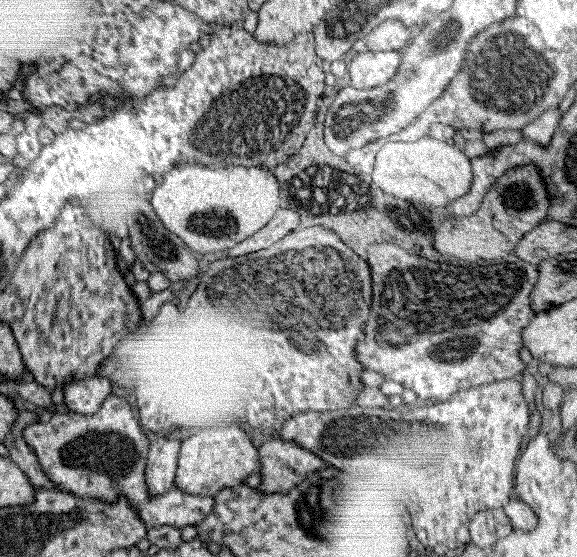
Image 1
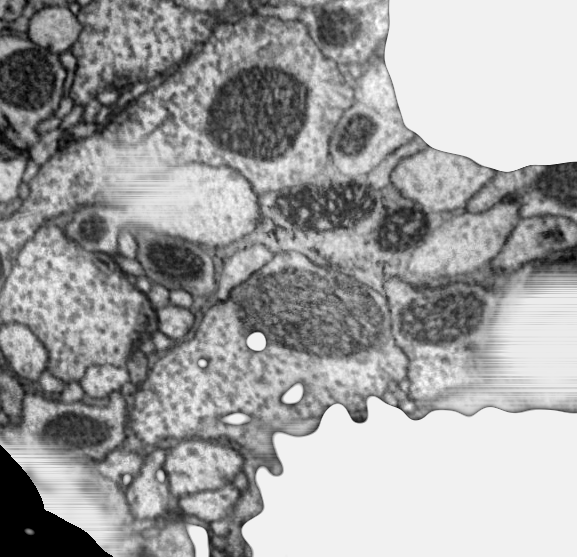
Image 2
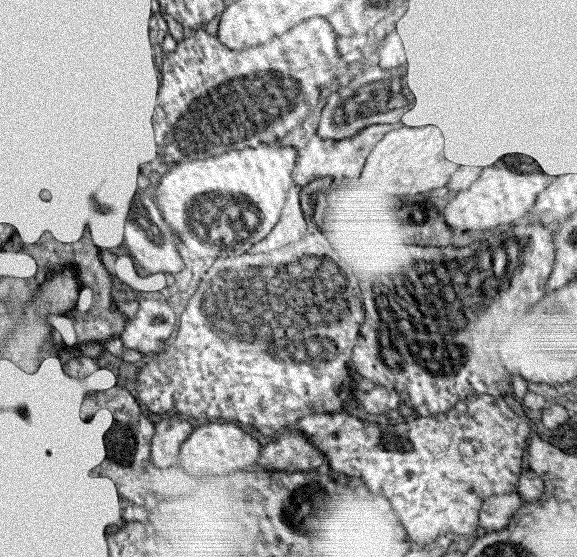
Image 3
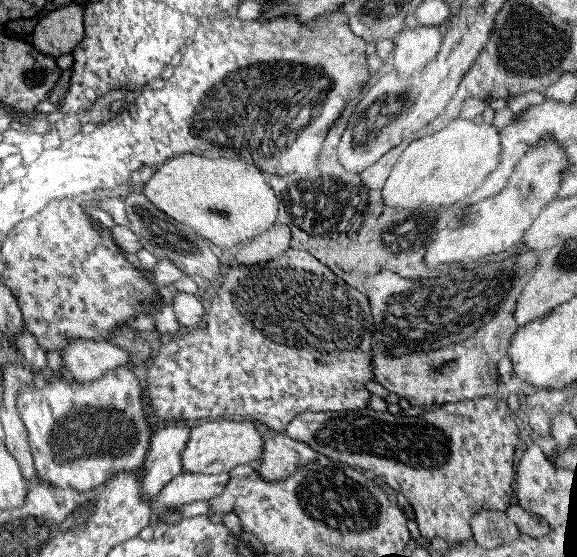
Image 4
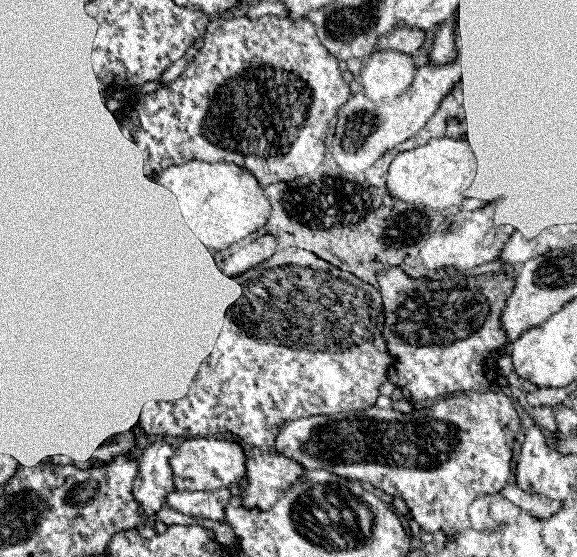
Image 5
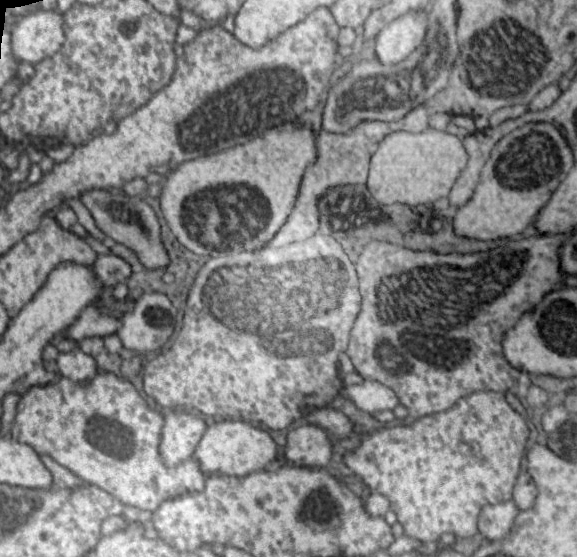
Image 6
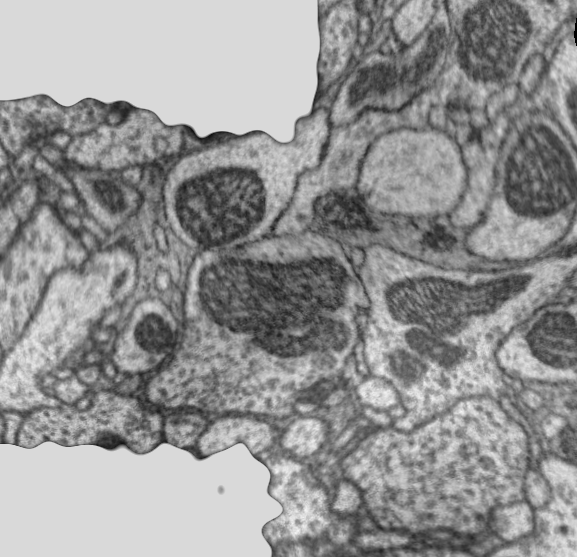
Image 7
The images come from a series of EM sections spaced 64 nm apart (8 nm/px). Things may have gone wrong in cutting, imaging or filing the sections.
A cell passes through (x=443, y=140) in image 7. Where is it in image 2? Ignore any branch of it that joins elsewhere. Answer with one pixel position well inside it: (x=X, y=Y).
(x=443, y=178)

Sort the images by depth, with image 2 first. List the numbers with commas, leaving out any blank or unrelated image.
2, 5, 4, 1, 3, 6, 7

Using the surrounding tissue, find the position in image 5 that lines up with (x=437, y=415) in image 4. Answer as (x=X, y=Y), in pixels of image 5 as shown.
(x=438, y=410)

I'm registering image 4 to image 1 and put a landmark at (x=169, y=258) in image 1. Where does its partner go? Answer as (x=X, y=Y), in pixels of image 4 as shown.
(x=178, y=245)

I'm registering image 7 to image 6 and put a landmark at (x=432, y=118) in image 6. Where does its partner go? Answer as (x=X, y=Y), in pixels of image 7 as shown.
(x=434, y=114)

